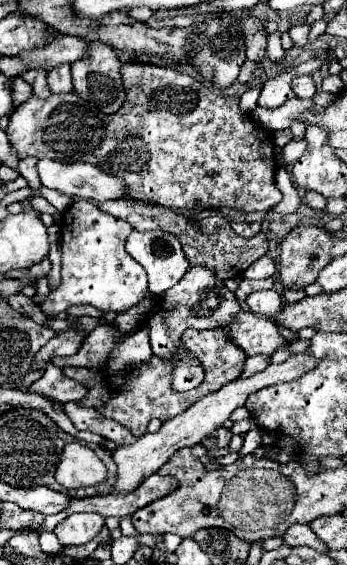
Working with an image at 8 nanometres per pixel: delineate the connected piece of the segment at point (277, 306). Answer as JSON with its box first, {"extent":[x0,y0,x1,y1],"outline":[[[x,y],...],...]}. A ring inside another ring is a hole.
{"extent":[247,291,283,317],"outline":[[[255,291],[247,297],[247,307],[265,317],[275,317],[283,309],[283,299],[277,291]]]}

